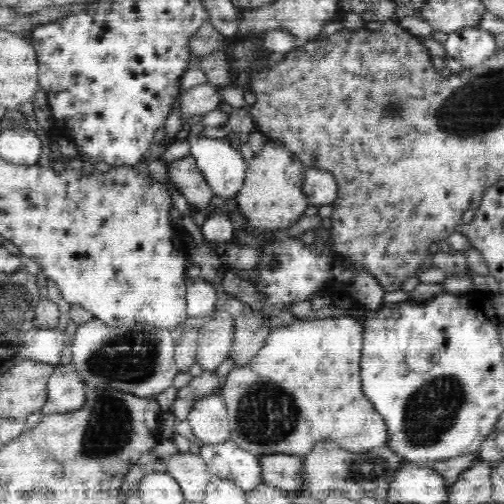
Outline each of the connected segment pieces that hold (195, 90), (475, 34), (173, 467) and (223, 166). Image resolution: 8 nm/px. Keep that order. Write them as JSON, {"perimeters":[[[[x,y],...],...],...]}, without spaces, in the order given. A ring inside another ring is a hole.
{"perimeters":[[[[207,82],[196,85],[180,94],[179,107],[182,111],[182,121],[186,121],[192,116],[206,114],[216,110],[221,103],[218,90]]],[[[479,26],[450,33],[444,45],[446,52],[458,60],[463,68],[482,64],[498,47],[494,36]]],[[[179,452],[168,460],[166,471],[178,481],[185,501],[203,501],[206,487],[213,476],[200,455]]],[[[188,137],[191,156],[197,161],[213,193],[225,199],[236,196],[246,178],[247,164],[228,138]]]]}

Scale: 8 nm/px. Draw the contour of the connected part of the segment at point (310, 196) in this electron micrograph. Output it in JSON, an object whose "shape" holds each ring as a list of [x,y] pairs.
{"shape":[[[306,167],[302,172],[301,190],[307,202],[317,207],[332,204],[334,196],[338,196],[338,184],[334,184],[334,176],[322,169]]]}

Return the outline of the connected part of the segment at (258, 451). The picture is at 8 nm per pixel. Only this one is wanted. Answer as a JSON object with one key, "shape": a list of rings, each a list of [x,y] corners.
{"shape":[[[350,315],[340,317],[328,317],[324,320],[312,320],[312,322],[296,322],[292,326],[276,327],[271,332],[262,345],[258,349],[255,356],[246,366],[236,366],[227,376],[225,385],[223,386],[223,399],[227,405],[229,422],[231,425],[231,442],[238,445],[238,448],[247,450],[255,455],[298,455],[303,457],[312,451],[312,446],[320,440],[334,440],[336,444],[342,444],[342,448],[352,452],[367,451],[384,445],[388,440],[388,430],[384,424],[384,418],[374,410],[372,402],[362,394],[360,388],[360,354],[364,346],[364,332],[366,331],[364,323],[360,318]]]}

